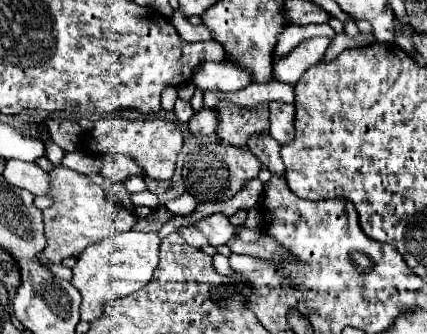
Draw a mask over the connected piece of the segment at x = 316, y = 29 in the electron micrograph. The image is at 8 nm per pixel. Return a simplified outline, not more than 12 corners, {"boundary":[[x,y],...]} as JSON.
{"boundary":[[328,23],[284,25],[274,45],[274,63],[302,41],[334,31]]}

